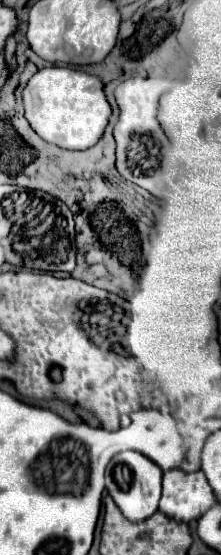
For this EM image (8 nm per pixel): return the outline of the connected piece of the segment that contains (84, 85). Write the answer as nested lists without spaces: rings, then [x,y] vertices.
[[[70,67],[40,69],[24,87],[22,103],[24,117],[30,127],[46,143],[70,151],[84,151],[96,145],[110,117],[110,105],[104,97],[104,85],[100,83],[100,79],[96,75],[88,75]]]

